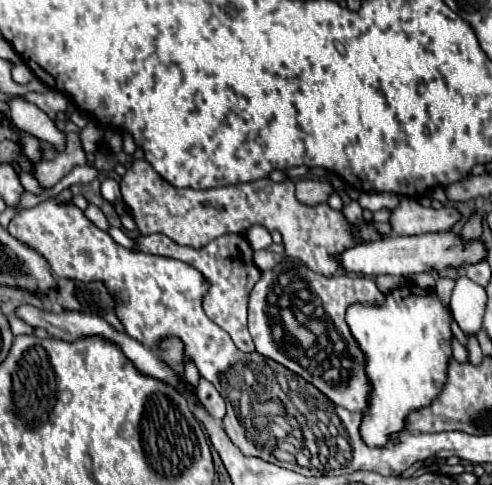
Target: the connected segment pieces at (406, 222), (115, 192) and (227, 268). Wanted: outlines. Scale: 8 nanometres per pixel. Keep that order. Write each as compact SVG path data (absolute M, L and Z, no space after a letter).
M401 199L397 209L389 219L395 235L423 235L423 233L439 233L449 231L461 213L455 207L421 207L415 199Z
M105 179L101 183L101 195L107 203L115 205L119 199L121 199L121 193L119 193L119 183L115 179Z
M147 235L147 237L135 239L133 251L179 259L179 261L185 261L187 265L195 267L209 283L209 291L203 295L203 311L207 313L207 317L231 335L237 349L241 349L245 353L255 351L253 339L247 331L247 303L249 303L251 289L261 279L261 271L253 261L253 249L247 243L245 235L223 235L199 251L191 251L191 247L179 247L165 235Z

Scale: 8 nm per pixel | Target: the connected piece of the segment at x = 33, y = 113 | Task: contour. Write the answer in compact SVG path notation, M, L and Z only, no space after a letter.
M13 99L9 105L11 105L9 115L19 129L31 133L37 139L49 141L51 145L55 145L57 151L65 149L65 135L55 127L55 123L37 105L27 103L23 99Z

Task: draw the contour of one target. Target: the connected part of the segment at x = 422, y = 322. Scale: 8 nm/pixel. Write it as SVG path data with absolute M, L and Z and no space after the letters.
M407 283L399 289L393 289L385 295L381 305L353 303L345 311L345 321L351 335L355 337L359 349L365 355L365 375L371 385L369 401L361 417L359 433L367 447L389 447L393 435L407 431L407 417L413 411L429 407L447 383L447 367L451 361L451 323L453 315L449 305L445 305L435 289L421 289L413 283Z

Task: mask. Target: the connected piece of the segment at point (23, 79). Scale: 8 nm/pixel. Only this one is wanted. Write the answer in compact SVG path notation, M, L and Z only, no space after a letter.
M19 63L13 67L13 81L19 85L27 85L35 75L31 73L31 69L25 63Z

